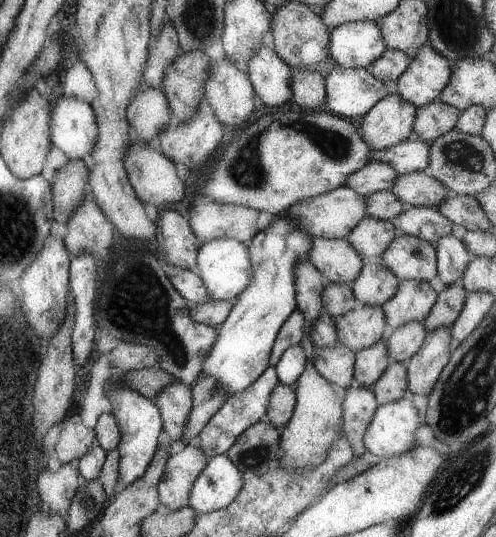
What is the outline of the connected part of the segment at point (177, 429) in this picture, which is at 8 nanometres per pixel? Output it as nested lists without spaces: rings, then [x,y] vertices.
[[[173,380],[156,399],[164,415],[167,439],[181,442],[193,408],[191,388]]]

